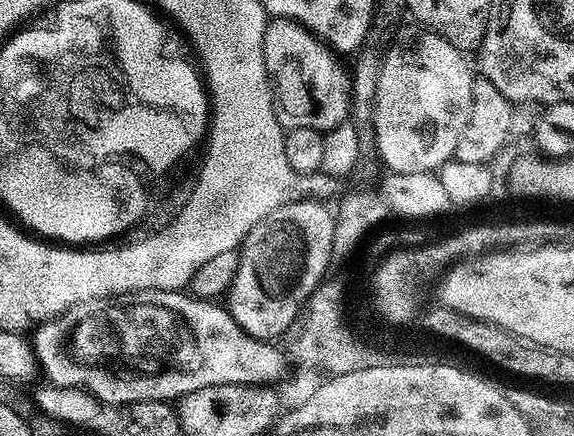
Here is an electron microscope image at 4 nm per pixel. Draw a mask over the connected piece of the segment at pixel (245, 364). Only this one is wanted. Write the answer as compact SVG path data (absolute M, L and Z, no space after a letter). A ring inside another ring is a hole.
M183 294L183 306L189 310L189 322L193 328L193 336L197 344L187 344L189 348L183 352L183 374L169 374L167 384L161 384L157 378L115 378L115 380L97 380L95 368L73 364L67 354L63 354L61 334L63 328L55 328L53 319L46 320L36 329L35 351L37 358L43 358L39 366L47 366L44 379L54 388L78 388L87 386L87 393L96 398L102 405L114 404L120 410L130 405L143 402L180 402L186 396L208 388L226 388L227 386L245 386L257 372L261 364L261 356L257 351L263 348L262 341L248 336L242 328L237 327L235 318L228 307L208 300L195 300L192 295Z

